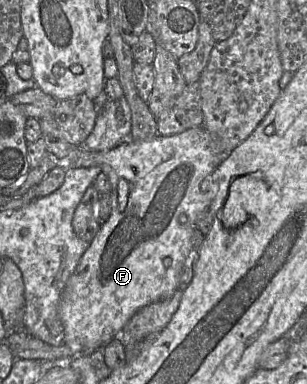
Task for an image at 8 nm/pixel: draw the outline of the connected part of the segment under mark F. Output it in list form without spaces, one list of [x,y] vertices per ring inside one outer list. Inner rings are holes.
[[[203,125],[188,129],[176,135],[158,135],[151,140],[132,141],[121,144],[108,151],[98,152],[89,150],[84,146],[78,146],[75,147],[66,158],[57,161],[58,166],[63,166],[65,168],[99,166],[109,177],[112,187],[112,214],[108,221],[103,224],[95,239],[90,243],[88,250],[84,253],[73,274],[68,279],[58,305],[59,316],[65,332],[64,344],[70,345],[72,349],[80,349],[82,354],[91,354],[98,349],[103,349],[106,344],[118,337],[118,334],[138,310],[149,304],[169,298],[174,291],[179,288],[181,274],[188,258],[191,254],[197,252],[203,244],[204,238],[201,235],[201,221],[204,219],[204,213],[208,211],[210,204],[217,193],[220,178],[217,180],[213,180],[212,178],[210,189],[205,192],[201,190],[201,183],[206,176],[211,176],[213,171],[222,161],[224,161],[223,154],[216,153],[216,141]]]

